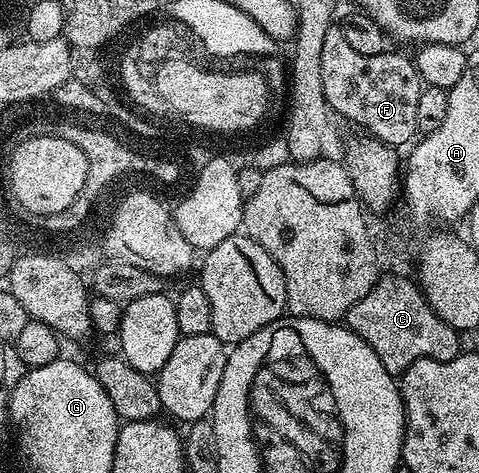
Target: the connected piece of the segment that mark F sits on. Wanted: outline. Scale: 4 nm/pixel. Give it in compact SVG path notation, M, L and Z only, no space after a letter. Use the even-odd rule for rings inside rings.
M339 26L326 30L326 42L322 42L322 90L326 94L326 102L333 113L336 112L352 124L357 124L374 140L381 140L389 146L411 145L412 135L418 129L418 98L422 91L422 81L415 63L408 60L400 52L389 50L377 56L357 54L346 42L346 34L342 34Z

